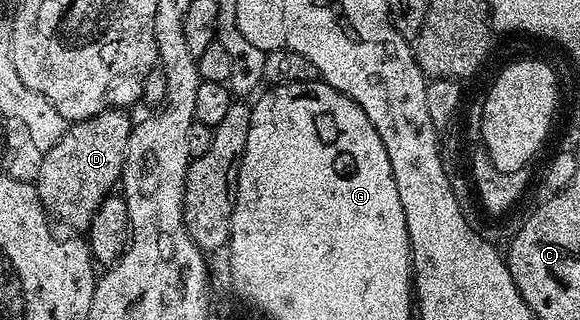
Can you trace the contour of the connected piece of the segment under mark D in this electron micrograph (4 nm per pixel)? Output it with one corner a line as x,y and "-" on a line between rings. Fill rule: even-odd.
111,108
102,114
94,114
85,120
78,120
67,125
65,132
58,142
55,142
43,153
40,162
40,168
35,172
34,183
36,188
44,188
44,184
48,184
48,180
108,180
108,184
112,185
115,189
120,184
120,176
124,173
124,163
126,162
126,142
130,142
130,134
132,133
132,125
134,123
133,117
128,117
129,113
123,108

